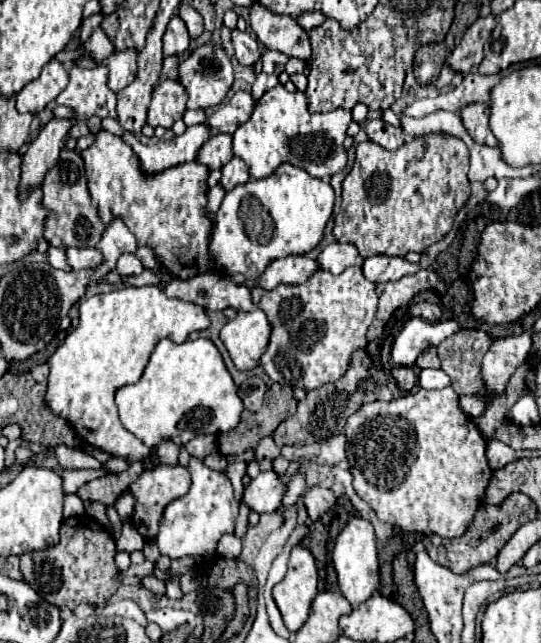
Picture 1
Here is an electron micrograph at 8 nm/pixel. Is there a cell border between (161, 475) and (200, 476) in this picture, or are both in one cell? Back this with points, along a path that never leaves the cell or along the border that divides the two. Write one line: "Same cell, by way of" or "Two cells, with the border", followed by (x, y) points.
Two cells, with the border (154, 540), (167, 505), (175, 501), (175, 499), (184, 497), (189, 492), (191, 476), (188, 468)

